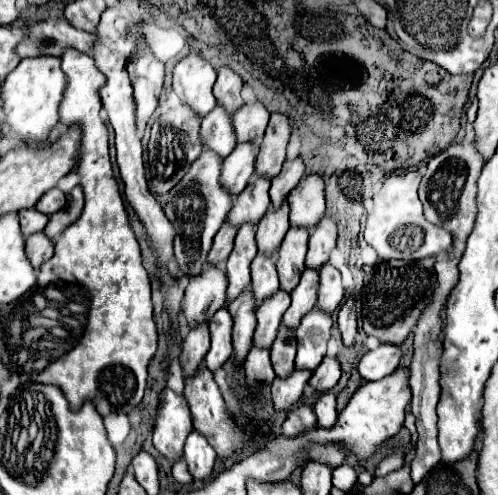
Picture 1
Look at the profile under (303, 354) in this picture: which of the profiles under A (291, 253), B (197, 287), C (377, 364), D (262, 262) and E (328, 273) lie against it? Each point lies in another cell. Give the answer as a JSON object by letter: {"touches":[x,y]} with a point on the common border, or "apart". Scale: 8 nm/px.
{"A":"apart","B":"apart","C":"apart","D":"apart","E":{"touches":[323,310]}}

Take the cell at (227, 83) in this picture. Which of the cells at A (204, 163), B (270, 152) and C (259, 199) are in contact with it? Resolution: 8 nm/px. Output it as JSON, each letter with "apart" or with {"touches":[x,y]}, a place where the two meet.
{"A":"apart","B":"apart","C":"apart"}

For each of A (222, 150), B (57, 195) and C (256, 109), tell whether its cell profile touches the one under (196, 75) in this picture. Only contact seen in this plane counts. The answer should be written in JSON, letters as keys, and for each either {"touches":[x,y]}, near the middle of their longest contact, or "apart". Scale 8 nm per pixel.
{"A":{"touches":[209,112]},"B":"apart","C":"apart"}

